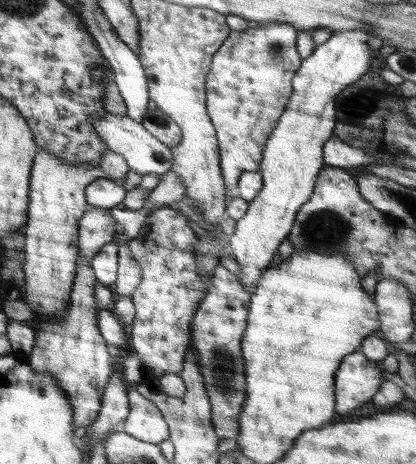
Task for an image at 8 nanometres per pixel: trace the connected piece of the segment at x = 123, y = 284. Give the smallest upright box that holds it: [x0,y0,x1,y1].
[111,244,142,296]

